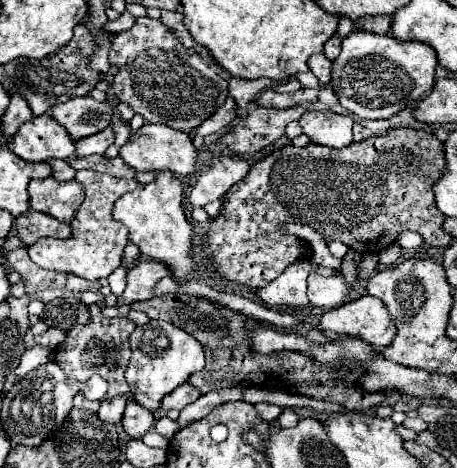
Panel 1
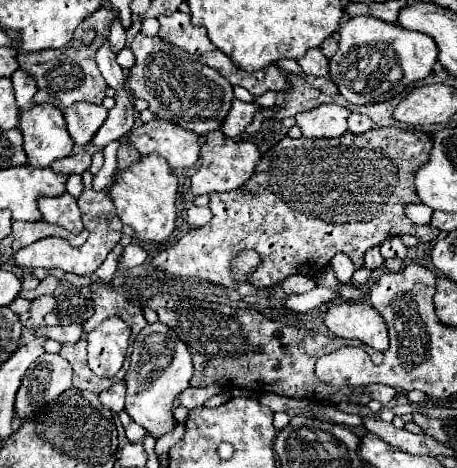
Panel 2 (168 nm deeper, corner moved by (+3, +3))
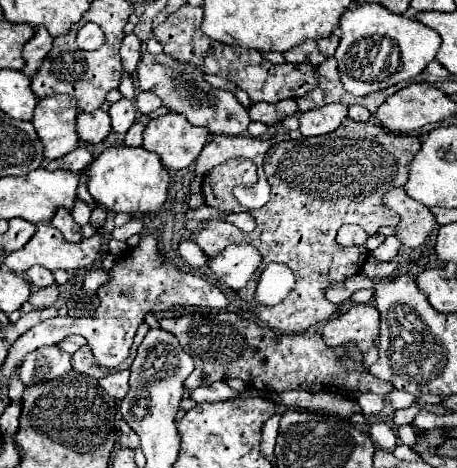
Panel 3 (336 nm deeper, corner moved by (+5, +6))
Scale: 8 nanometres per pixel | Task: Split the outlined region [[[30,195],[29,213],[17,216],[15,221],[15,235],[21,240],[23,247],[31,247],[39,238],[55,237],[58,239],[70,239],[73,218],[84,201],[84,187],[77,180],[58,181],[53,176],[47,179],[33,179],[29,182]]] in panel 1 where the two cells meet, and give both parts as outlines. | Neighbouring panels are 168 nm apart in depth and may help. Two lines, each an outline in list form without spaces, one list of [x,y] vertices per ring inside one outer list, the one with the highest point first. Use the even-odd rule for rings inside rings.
[[[53,176],[29,182],[31,210],[51,215],[63,223],[72,223],[84,201],[84,187],[77,180],[58,181]]]
[[[34,210],[17,216],[15,235],[21,240],[22,246],[26,248],[31,247],[39,238],[43,237],[58,239],[70,239],[72,237],[70,224]]]

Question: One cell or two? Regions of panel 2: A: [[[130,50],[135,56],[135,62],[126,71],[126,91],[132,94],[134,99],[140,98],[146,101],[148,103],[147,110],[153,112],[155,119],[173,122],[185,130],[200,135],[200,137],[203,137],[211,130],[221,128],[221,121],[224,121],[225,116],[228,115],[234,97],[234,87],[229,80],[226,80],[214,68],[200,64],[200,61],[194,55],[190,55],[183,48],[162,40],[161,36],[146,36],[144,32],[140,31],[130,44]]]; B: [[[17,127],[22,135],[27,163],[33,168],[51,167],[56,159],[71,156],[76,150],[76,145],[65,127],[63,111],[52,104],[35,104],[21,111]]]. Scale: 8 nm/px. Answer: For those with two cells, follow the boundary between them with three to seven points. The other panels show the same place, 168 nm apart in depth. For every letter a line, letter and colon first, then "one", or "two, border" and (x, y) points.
A: one
B: one

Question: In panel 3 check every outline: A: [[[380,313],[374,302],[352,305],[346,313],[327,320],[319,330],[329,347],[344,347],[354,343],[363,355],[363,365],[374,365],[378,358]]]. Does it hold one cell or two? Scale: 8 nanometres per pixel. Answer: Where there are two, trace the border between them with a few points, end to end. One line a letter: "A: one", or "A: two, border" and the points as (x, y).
A: one

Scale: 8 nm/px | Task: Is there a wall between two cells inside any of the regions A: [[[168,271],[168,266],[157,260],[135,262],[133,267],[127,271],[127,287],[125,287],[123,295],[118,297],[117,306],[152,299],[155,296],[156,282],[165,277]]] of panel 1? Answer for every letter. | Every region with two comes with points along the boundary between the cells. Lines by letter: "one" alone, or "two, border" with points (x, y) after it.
A: one

